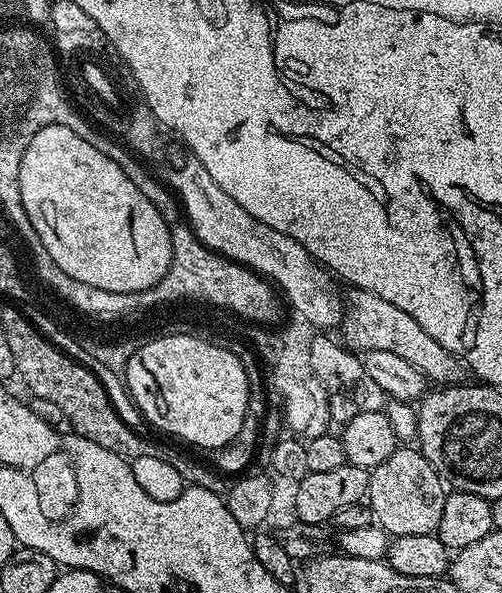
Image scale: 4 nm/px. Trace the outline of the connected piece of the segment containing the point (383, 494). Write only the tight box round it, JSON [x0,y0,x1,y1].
[367,446,447,537]

